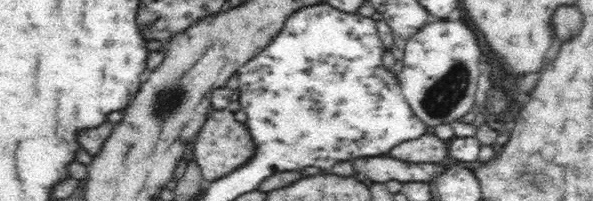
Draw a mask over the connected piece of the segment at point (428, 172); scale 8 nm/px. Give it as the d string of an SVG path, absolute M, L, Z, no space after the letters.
M371 156L371 158L361 158L352 162L357 170L357 174L365 174L372 182L387 182L388 180L398 180L406 182L434 182L444 171L445 167L438 164L409 164L409 162L399 162L389 156Z

